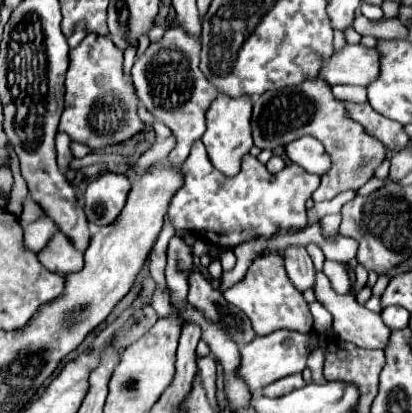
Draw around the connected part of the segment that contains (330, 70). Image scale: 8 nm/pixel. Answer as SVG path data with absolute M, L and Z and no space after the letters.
M345 44L341 50L335 50L329 60L323 62L319 78L335 84L371 84L379 74L379 54L373 48L361 44Z

